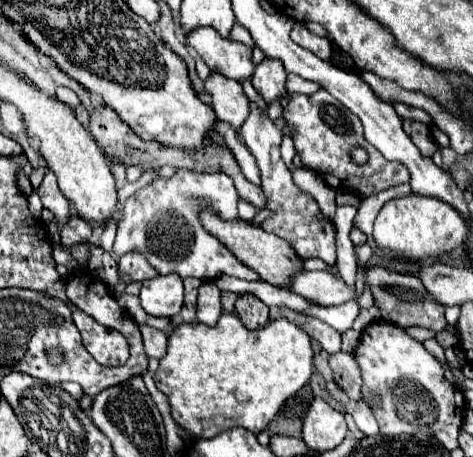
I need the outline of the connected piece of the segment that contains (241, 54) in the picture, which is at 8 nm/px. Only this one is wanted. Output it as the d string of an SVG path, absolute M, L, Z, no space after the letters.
M197 27L183 35L185 45L195 49L211 71L241 81L253 75L251 47L221 37L213 27Z

